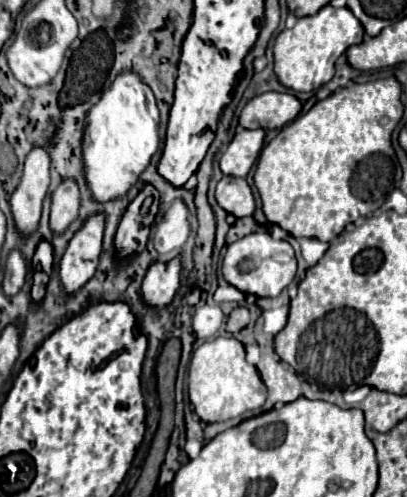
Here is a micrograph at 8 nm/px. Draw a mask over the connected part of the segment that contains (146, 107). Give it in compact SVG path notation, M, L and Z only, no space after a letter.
M123 71L91 107L83 135L83 161L89 189L97 201L123 197L159 149L159 109L151 87L135 73Z

